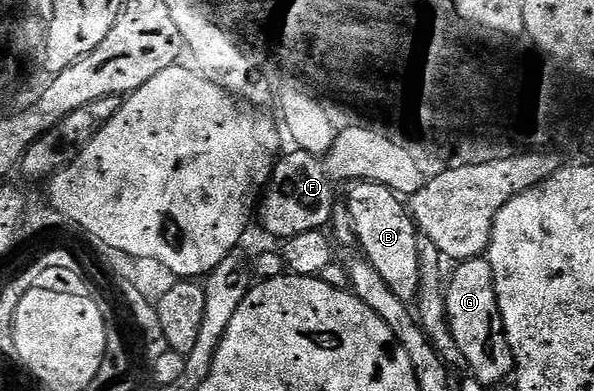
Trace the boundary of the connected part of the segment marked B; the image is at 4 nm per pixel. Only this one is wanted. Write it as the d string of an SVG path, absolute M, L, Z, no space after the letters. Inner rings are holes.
M359 181L352 186L353 189L349 193L349 198L343 206L344 212L349 219L349 227L353 230L356 244L361 244L364 260L370 261L375 267L375 271L379 271L379 275L383 275L383 283L387 283L387 287L391 287L391 291L395 291L395 295L403 302L409 303L417 296L417 288L421 286L421 255L419 252L419 234L417 226L413 223L413 218L407 208L406 202L397 194L392 193L387 187L377 185L373 181Z

